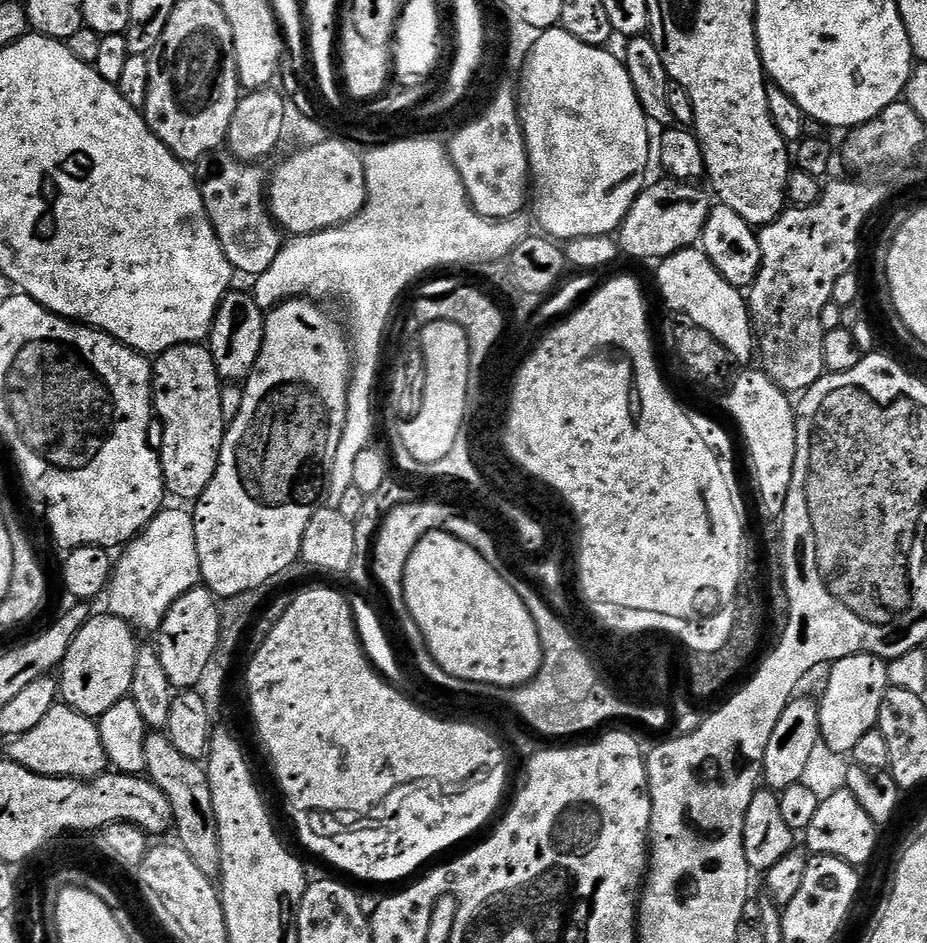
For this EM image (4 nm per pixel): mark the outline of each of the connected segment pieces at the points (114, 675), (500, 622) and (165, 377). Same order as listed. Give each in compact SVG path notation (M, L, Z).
M89 615L74 642L70 642L70 650L66 650L66 658L58 669L58 692L63 703L84 716L98 718L114 702L125 699L134 682L138 649L135 635L133 626L120 617Z
M448 531L426 534L426 538L414 546L410 562L406 562L404 601L414 622L418 622L418 630L422 630L434 662L457 682L465 680L481 686L489 684L495 690L507 690L531 684L538 674L544 655L536 619L526 610L526 602L518 598L518 590L506 582L504 572L497 565L486 562L474 546L466 546L466 542L454 538Z
M203 343L179 344L155 357L152 403L164 433L158 440L164 487L169 497L195 502L210 486L226 431L222 414L222 381L211 352Z

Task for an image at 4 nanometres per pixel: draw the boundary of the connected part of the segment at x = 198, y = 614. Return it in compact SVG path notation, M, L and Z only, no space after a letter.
M203 586L194 587L188 593L182 594L164 616L158 638L162 667L173 689L195 689L206 670L206 662L210 662L220 641L220 604L217 597Z

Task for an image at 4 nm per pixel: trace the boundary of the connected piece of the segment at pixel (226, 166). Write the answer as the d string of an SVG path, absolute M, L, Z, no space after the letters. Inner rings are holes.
M231 154L220 155L205 156L199 161L194 175L200 185L206 214L222 246L222 254L226 254L237 273L245 272L249 278L255 278L274 266L274 260L286 243L285 233L268 206L270 176L260 169L263 167L259 163L239 160Z

